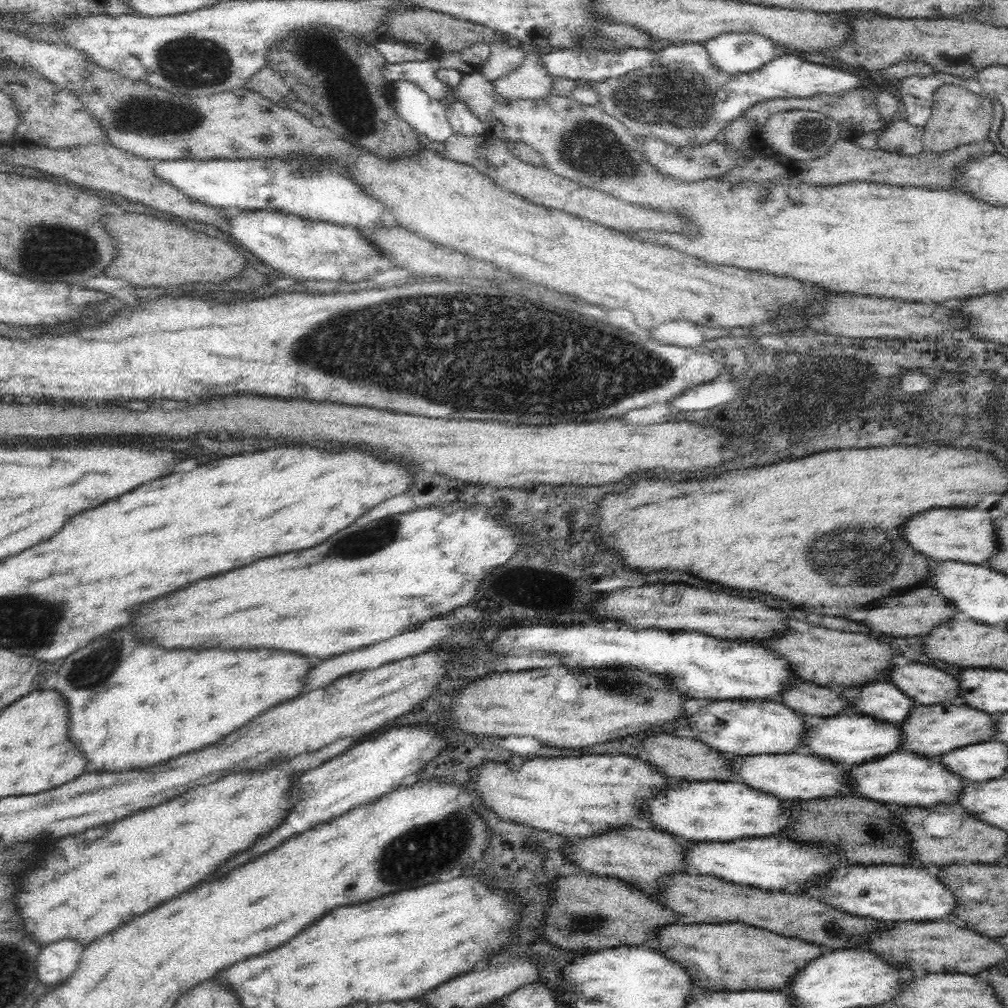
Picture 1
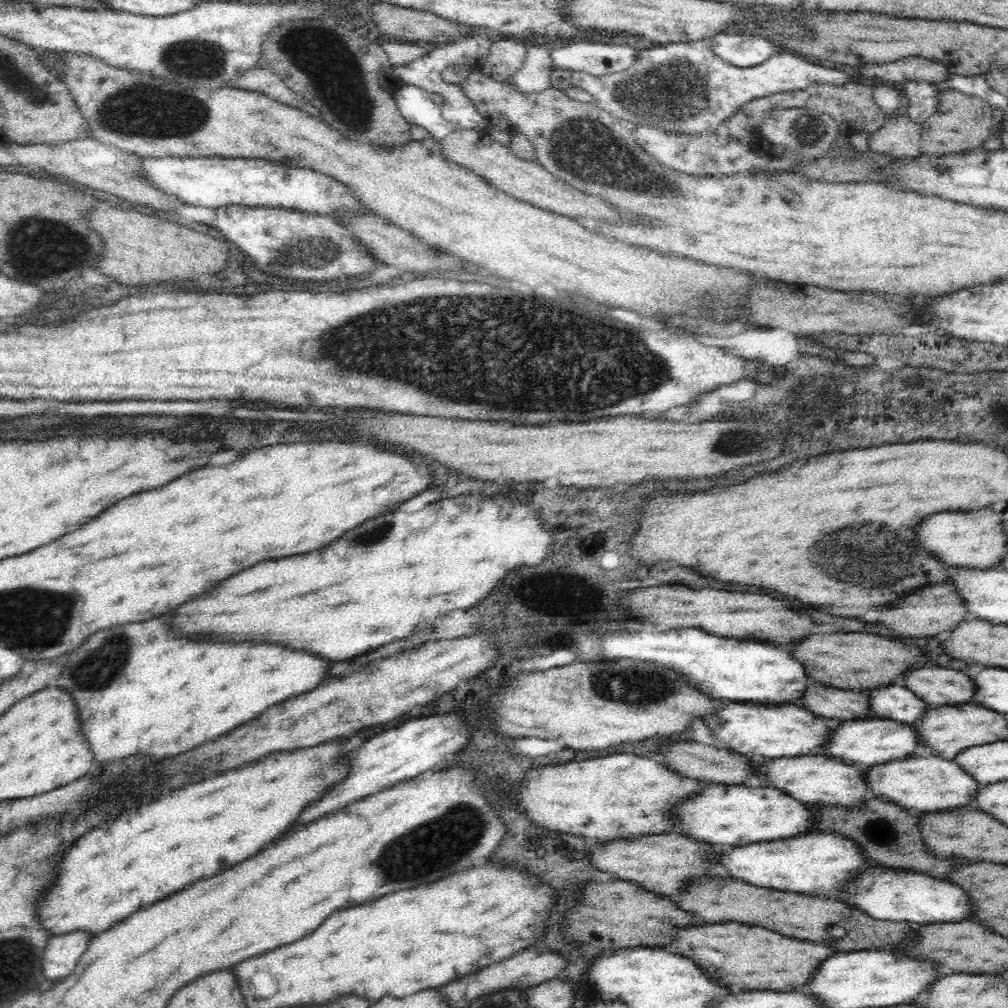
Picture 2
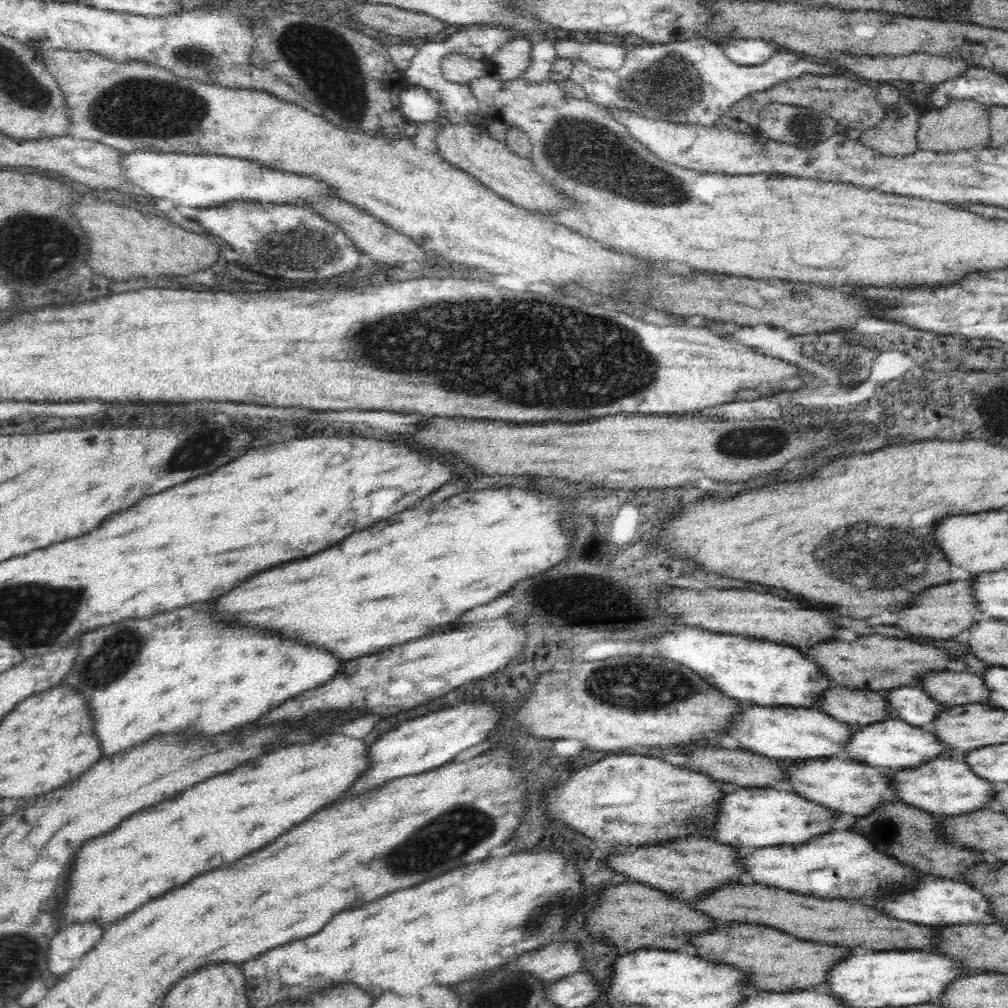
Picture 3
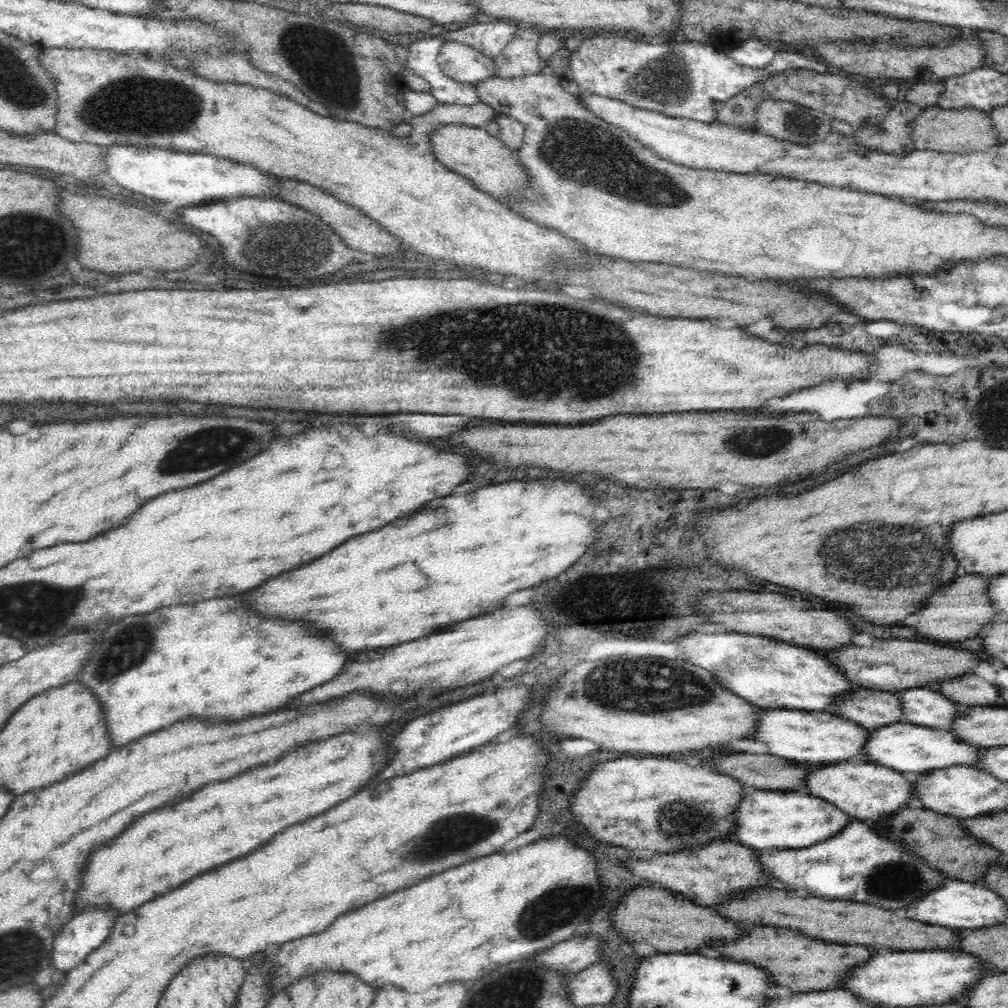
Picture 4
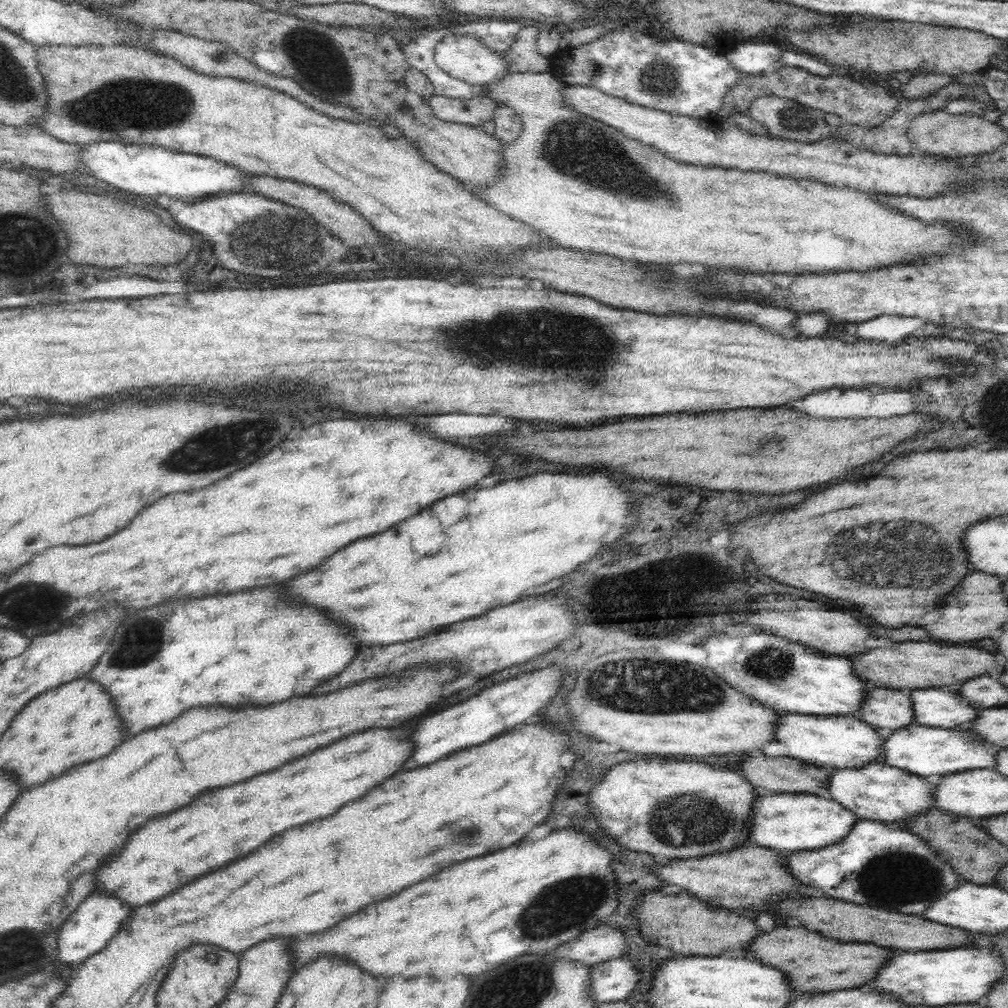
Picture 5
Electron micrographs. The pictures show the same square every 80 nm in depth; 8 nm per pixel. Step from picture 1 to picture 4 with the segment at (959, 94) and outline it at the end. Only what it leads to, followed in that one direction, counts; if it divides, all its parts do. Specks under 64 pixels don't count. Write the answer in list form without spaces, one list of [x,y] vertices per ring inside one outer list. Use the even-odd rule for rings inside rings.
[[[938,106],[925,107],[914,121],[911,134],[916,150],[930,150],[940,153],[988,152],[996,144],[996,133],[990,117],[973,106],[943,109]]]

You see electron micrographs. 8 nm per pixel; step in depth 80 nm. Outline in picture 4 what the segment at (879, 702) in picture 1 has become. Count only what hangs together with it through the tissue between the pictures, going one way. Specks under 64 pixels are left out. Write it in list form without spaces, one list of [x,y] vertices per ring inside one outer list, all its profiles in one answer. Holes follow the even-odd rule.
[[[910,688],[898,692],[902,718],[916,726],[946,731],[956,718],[956,707],[948,698],[931,688]]]

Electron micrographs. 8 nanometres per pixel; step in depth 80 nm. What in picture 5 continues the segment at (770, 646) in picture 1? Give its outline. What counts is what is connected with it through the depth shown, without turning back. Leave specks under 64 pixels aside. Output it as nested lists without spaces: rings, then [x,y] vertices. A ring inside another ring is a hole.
[[[902,642],[896,648],[878,648],[866,650],[860,655],[846,657],[854,671],[854,677],[869,684],[898,690],[905,693],[919,689],[936,689],[956,687],[966,678],[974,678],[984,674],[988,668],[996,668],[996,658],[978,648],[952,648],[952,646],[938,646],[928,642]]]

